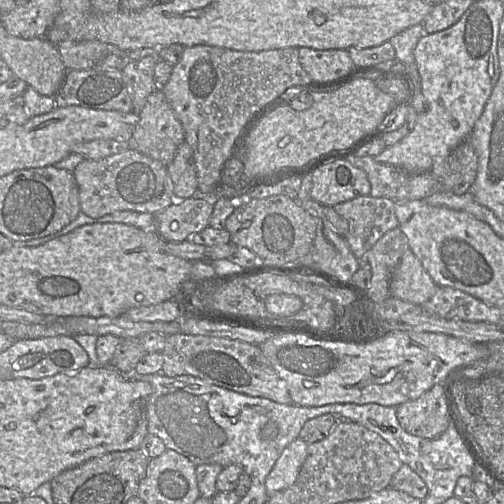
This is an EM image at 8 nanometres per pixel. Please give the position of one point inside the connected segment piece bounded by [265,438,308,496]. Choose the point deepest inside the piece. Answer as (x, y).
(285, 471)

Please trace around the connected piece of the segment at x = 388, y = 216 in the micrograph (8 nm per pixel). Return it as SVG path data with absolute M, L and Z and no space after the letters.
M368 195L333 207L349 224L349 231L344 238L359 260L364 259L384 234L398 227L395 204L391 199Z

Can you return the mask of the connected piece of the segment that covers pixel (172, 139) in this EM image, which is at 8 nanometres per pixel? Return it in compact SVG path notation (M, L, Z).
M160 88L156 89L146 100L143 108L134 117L134 130L128 140L129 149L140 152L154 160L169 165L174 159L178 147L185 141L183 127L169 105Z

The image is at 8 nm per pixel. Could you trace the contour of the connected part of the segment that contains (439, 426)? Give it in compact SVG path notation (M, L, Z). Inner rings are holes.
M436 384L417 399L400 404L396 407L396 416L409 434L425 439L438 438L451 421L446 384Z

